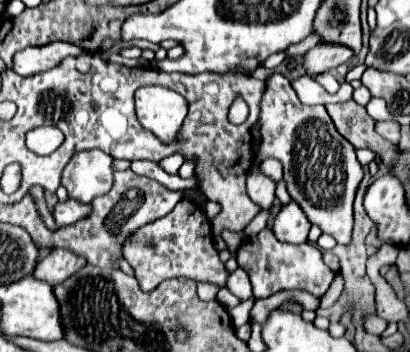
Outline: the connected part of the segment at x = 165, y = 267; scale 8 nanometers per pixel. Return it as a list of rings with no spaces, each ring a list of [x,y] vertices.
[[[189,200],[177,202],[177,206],[167,216],[143,226],[127,240],[123,252],[125,260],[137,272],[137,280],[143,290],[153,290],[159,286],[159,282],[179,276],[191,278],[195,282],[213,282],[217,286],[225,286],[229,278],[229,270],[219,260],[219,254],[215,250],[209,218],[197,204]]]

